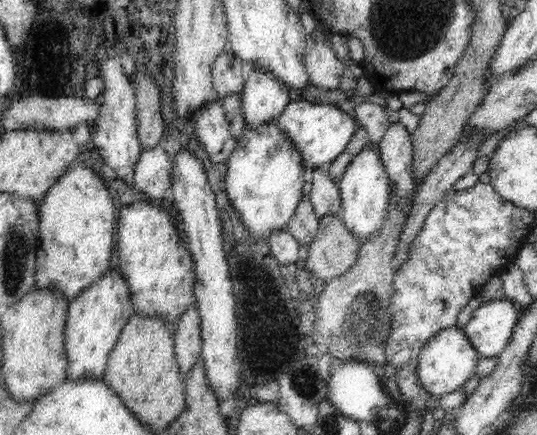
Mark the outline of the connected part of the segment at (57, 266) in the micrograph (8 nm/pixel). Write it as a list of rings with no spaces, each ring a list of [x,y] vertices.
[[[73,163],[45,193],[39,203],[39,249],[36,259],[34,287],[56,289],[69,301],[81,295],[89,285],[93,285],[109,267],[113,255],[113,237],[119,215],[113,205],[108,182],[99,176],[97,169],[89,168],[86,163]]]

